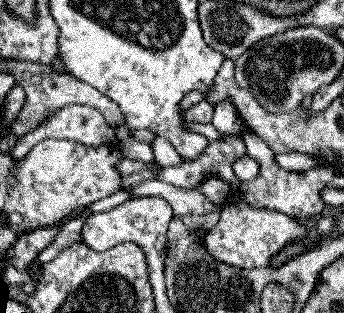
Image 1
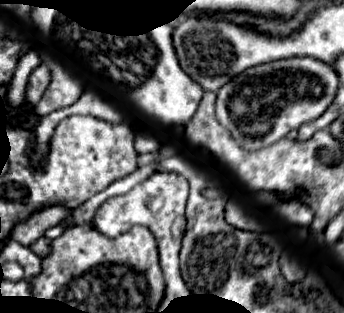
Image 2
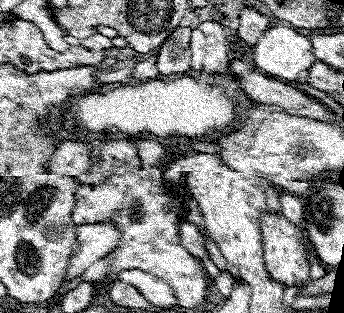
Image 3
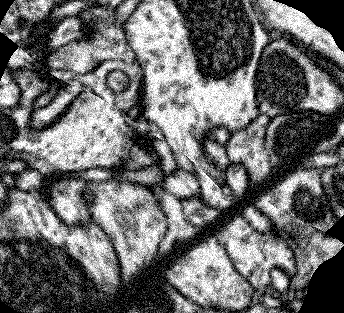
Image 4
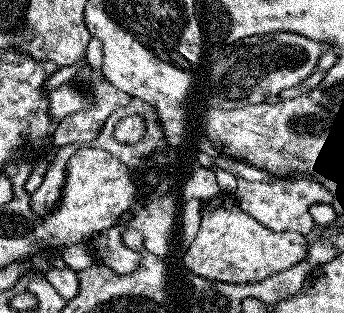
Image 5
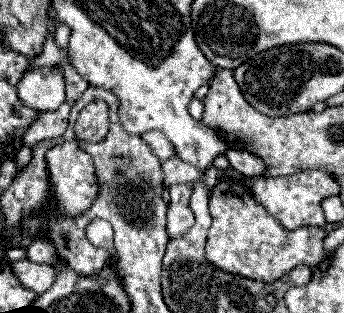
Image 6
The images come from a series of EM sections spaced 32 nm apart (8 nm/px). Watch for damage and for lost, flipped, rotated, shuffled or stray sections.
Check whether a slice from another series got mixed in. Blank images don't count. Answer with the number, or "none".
3

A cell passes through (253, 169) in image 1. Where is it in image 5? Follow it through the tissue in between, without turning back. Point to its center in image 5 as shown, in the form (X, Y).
(227, 182)

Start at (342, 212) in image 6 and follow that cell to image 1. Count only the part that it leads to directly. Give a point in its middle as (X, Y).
(332, 197)

